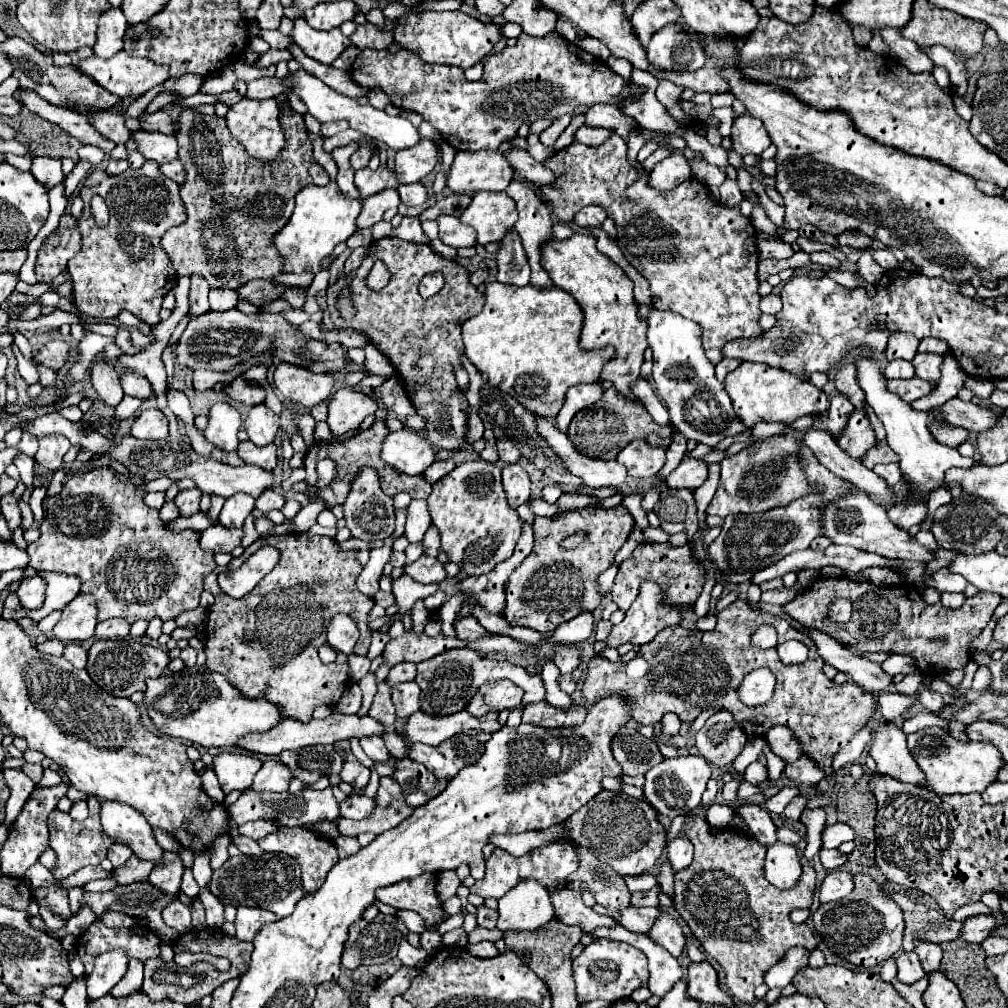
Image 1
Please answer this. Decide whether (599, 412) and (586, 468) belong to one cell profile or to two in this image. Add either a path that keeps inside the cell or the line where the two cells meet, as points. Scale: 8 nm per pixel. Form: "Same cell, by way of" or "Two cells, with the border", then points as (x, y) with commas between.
Two cells, with the border (567, 433), (578, 453), (602, 461), (616, 460)

